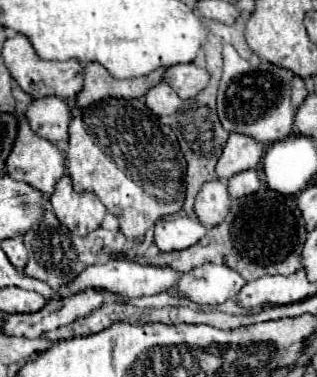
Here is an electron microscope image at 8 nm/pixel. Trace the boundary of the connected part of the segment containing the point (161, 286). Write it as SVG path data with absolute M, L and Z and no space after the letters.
M107 259L107 263L91 265L87 267L75 281L65 289L67 293L79 293L83 289L95 287L95 289L105 289L111 293L119 293L125 297L141 297L141 295L159 295L163 291L169 291L171 287L177 285L181 273L177 269L171 269L169 265L159 267L159 265L139 265L137 261L131 259Z

